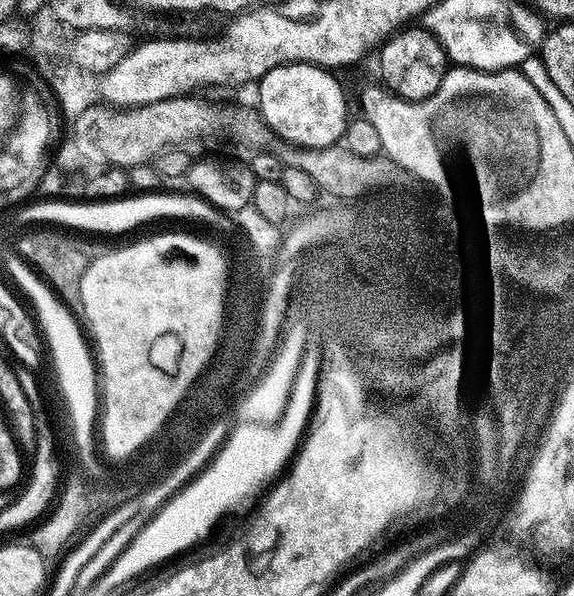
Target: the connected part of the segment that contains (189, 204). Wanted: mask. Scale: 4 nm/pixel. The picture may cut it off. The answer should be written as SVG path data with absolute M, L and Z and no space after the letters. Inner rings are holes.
M164 191L135 193L132 195L123 195L118 198L90 201L41 199L38 200L39 203L35 201L27 203L25 218L31 215L33 225L43 225L46 224L43 222L51 221L77 231L91 231L93 233L107 233L109 235L117 235L131 231L155 219L173 221L179 215L203 217L203 219L207 219L207 221L214 221L219 227L225 226L226 221L229 220L226 212L219 210L199 196L191 193L181 195L179 193L163 192Z

